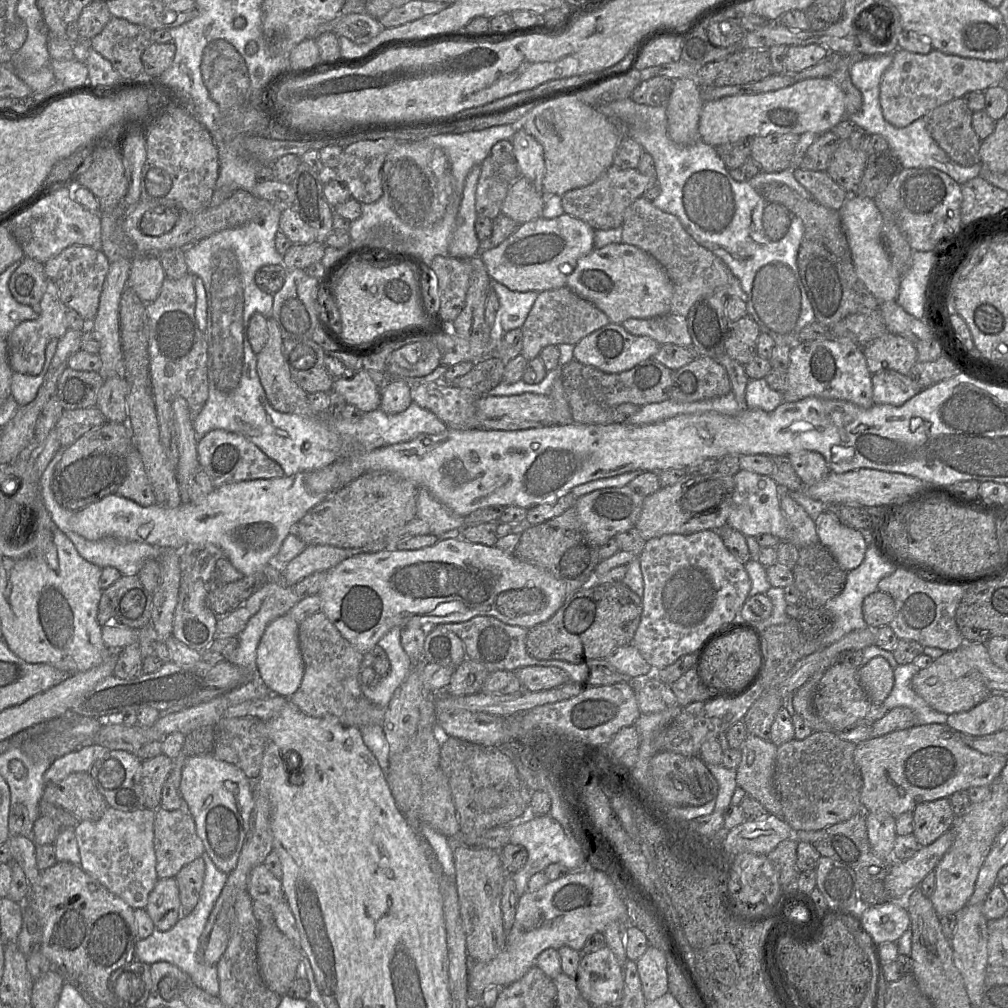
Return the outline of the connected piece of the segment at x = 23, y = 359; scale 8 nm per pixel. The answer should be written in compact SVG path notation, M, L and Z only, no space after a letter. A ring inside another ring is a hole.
M51 279L47 280L47 288L39 305L41 307L39 317L35 320L23 321L6 339L8 363L13 372L39 374L44 366L47 344L52 339L60 339L68 331L66 313L69 309L60 300L57 286Z

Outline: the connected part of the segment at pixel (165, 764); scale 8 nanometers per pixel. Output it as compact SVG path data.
M164 754L142 761L141 783L145 809L156 810L161 807L162 787L173 768L173 760Z

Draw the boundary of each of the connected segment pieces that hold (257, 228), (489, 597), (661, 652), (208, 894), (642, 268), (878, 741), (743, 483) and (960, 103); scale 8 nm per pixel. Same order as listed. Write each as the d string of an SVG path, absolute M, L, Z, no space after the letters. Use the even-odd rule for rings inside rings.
M282 206L273 208L261 222L249 222L243 226L222 230L204 238L184 249L185 263L189 272L202 279L207 296L207 326L205 338L207 344L208 399L199 415L193 420L197 442L211 430L221 429L244 436L255 444L268 457L276 461L285 476L299 472L312 471L337 459L360 456L383 446L410 441L419 435L439 434L447 430L447 425L433 412L411 402L409 407L397 414L387 414L380 408L362 414L359 421L346 421L327 414L307 417L288 414L275 410L269 403L257 372L257 354L248 341L247 328L250 317L261 313L266 318L272 317L273 295L262 291L255 282L256 272L263 266L283 265L283 256L275 247L275 235L279 229Z
M460 537L439 540L432 546L417 550L394 548L348 557L326 572L318 595L321 611L358 652L366 654L394 627L431 628L439 624L466 622L477 616L492 616L505 624L530 629L547 621L569 593L562 581L533 564L517 559L514 554Z
M715 530L651 538L646 541L639 560L644 582L643 610L631 643L654 671L673 664L681 656L696 653L709 635L739 619L751 581L745 565L729 552Z
M204 852L200 857L205 863L205 876L200 897L193 911L181 916L177 923L167 931L154 929L152 934L137 941L137 959L149 965L165 961L173 964L188 974L192 983L208 994L219 997L219 982L216 965L208 965L198 959L200 937L209 921L217 899L224 888L228 875L217 869L210 857Z
M625 243L594 248L588 255L580 258L574 271L567 278L566 287L593 303L614 324L622 324L629 318L654 318L668 314L671 310L673 284L664 267L647 252Z
M948 724L915 725L880 737L870 737L857 744L854 761L863 780L860 797L863 810L865 812L886 812L897 818L904 812L914 811L920 803L949 798L957 791L967 791L974 786L991 786L1000 777L1006 765L1007 756L983 754L966 745L959 733Z
M740 469L734 475L735 491L727 525L741 532L744 536L772 534L781 541L788 539L788 523L780 508L781 488L770 477Z
M962 98L954 99L928 112L922 118L926 128L947 155L961 166L980 162L981 139L972 126L973 112Z

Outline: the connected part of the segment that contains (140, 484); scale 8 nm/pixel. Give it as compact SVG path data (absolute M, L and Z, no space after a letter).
M134 445L130 447L127 455L127 475L116 493L143 507L156 503L142 457Z

